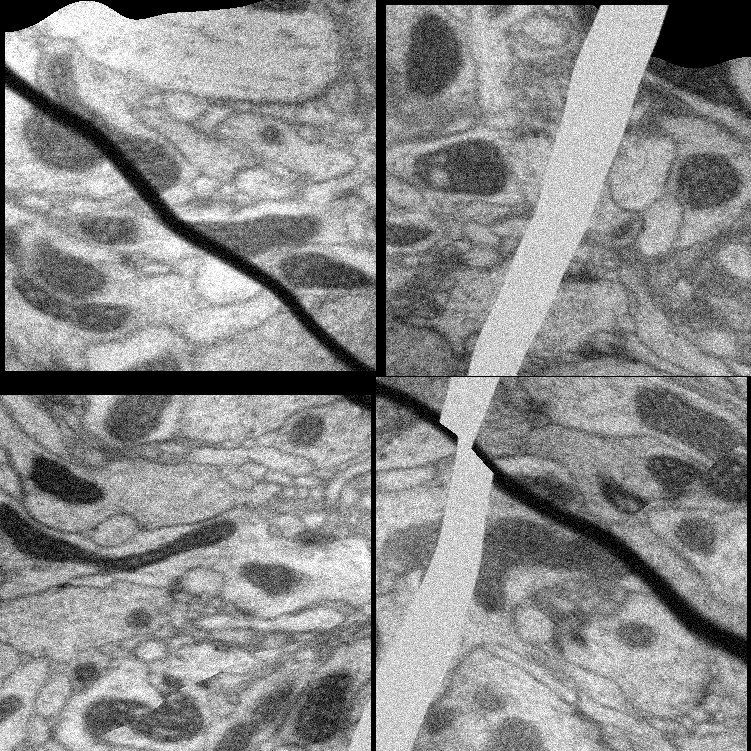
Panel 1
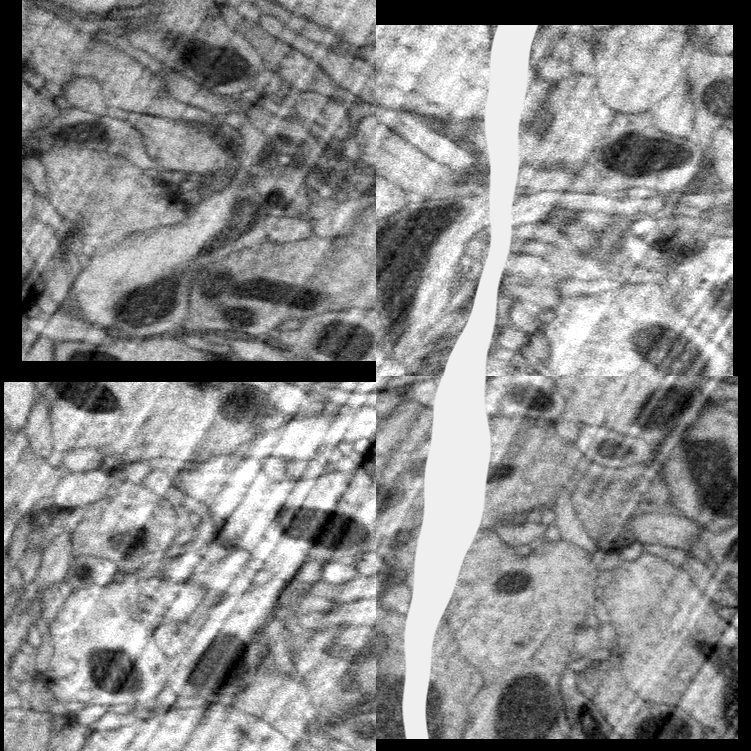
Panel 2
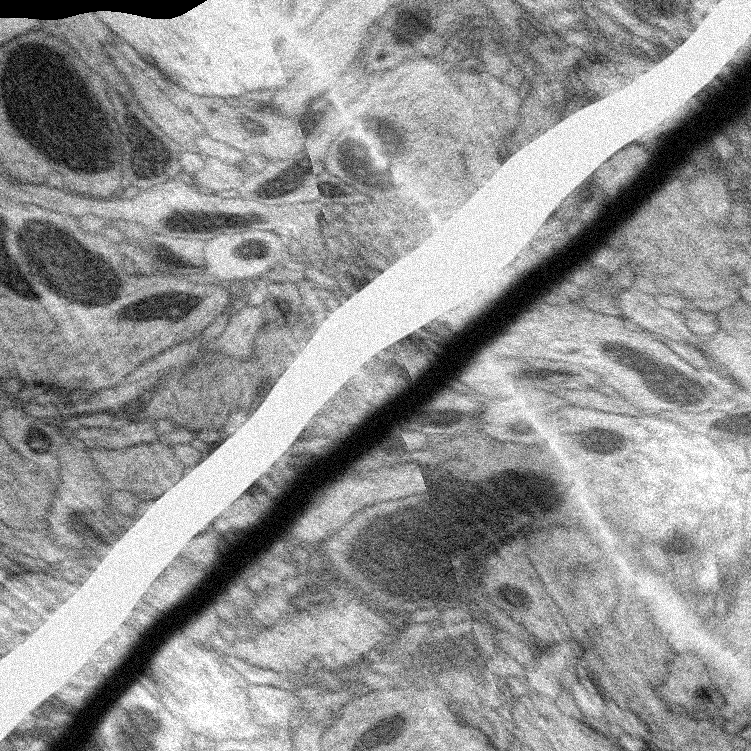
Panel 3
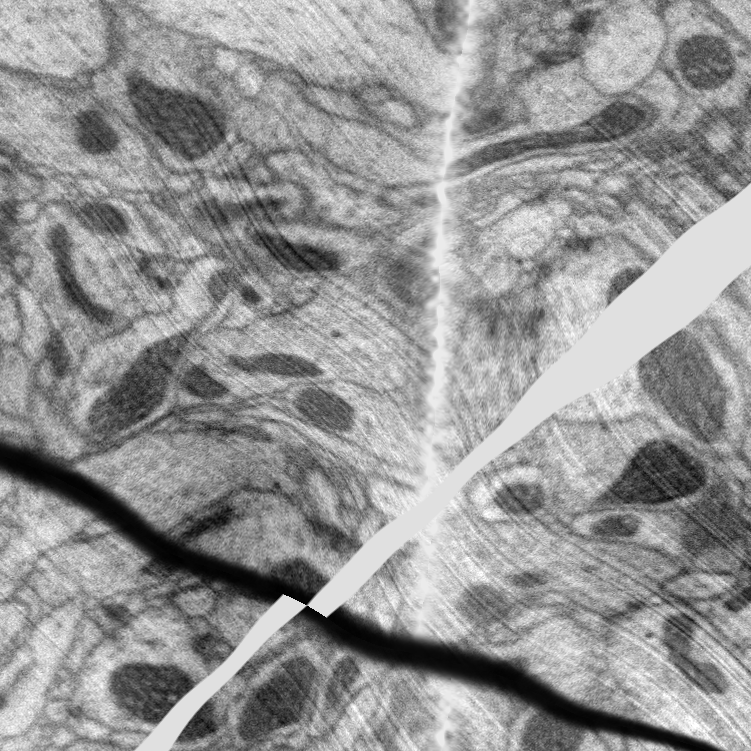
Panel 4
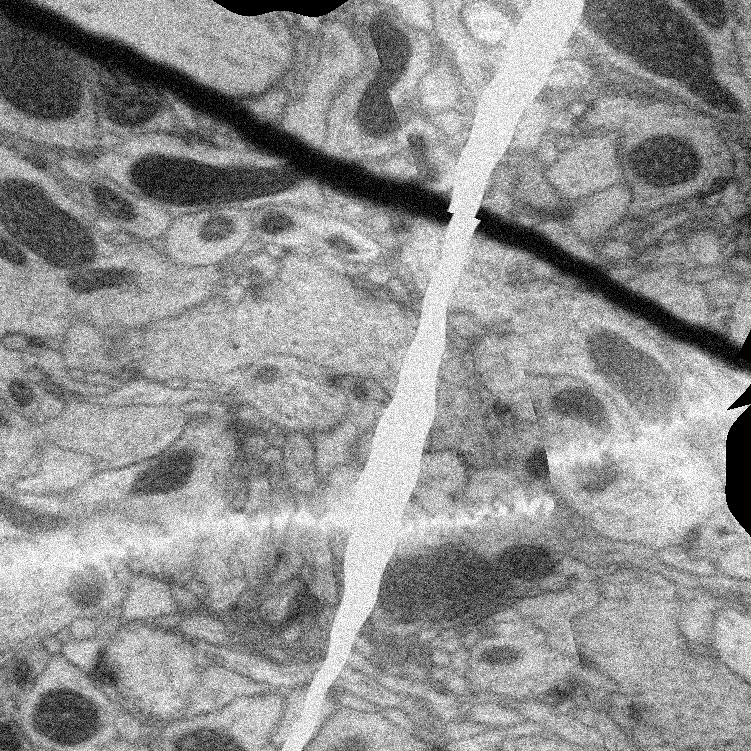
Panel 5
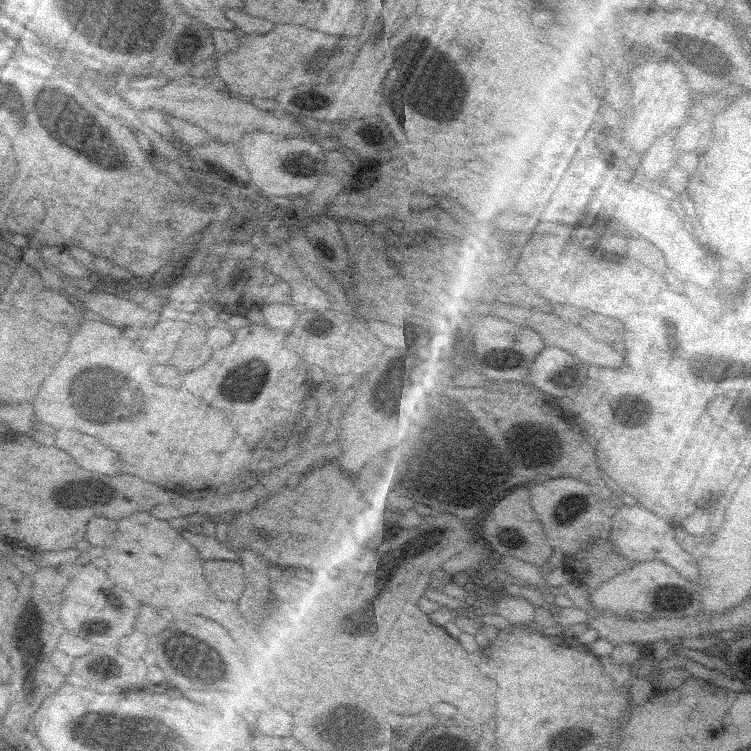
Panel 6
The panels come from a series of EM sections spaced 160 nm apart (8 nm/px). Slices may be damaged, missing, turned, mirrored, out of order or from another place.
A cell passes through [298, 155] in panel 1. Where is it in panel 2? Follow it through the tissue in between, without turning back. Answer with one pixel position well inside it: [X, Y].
[382, 151]

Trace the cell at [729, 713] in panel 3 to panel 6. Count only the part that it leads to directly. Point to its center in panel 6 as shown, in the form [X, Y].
[638, 534]

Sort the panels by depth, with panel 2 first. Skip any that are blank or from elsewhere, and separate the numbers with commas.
2, 4, 1, 5, 3, 6

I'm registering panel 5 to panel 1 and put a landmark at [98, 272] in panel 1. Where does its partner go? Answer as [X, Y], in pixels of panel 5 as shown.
[81, 236]

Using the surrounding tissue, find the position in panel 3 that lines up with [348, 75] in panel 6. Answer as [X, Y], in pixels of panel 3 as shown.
[296, 175]

